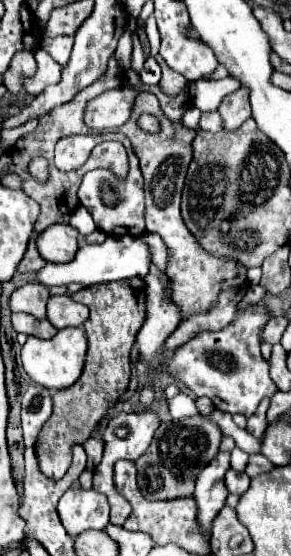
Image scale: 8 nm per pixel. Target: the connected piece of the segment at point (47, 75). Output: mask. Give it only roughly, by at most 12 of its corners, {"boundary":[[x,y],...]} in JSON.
{"boundary":[[42,48],[34,50],[38,70],[26,78],[28,94],[38,96],[58,82],[62,66]]}

